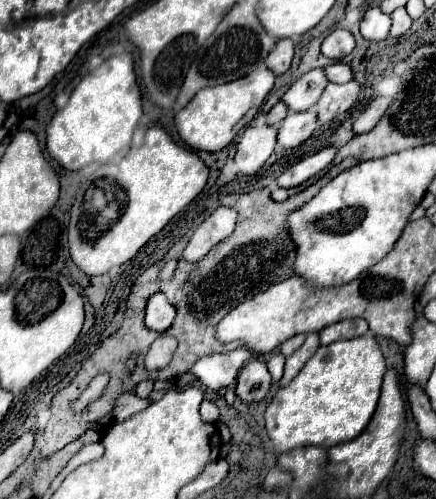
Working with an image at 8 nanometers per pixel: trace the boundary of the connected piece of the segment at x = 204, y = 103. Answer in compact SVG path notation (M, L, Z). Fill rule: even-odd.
M269 68L255 70L247 74L245 78L221 84L221 86L211 86L205 90L199 90L195 98L175 114L175 128L179 138L191 146L193 150L203 150L203 152L219 152L225 146L231 144L231 140L237 134L237 122L243 120L243 116L255 106L259 108L269 94L269 90L275 84L275 74Z

